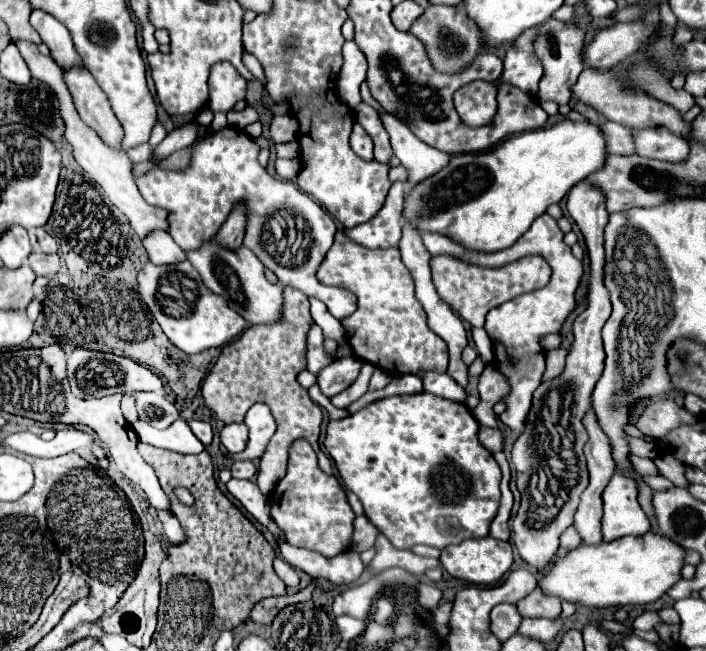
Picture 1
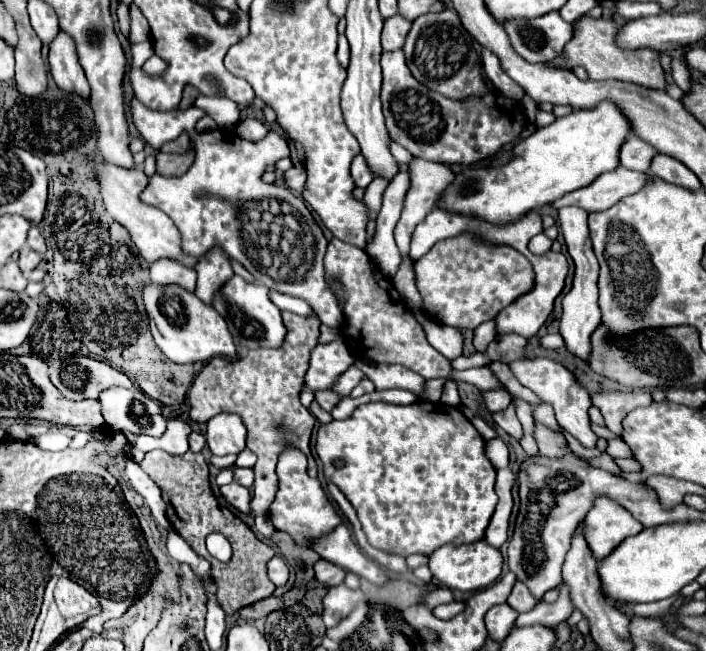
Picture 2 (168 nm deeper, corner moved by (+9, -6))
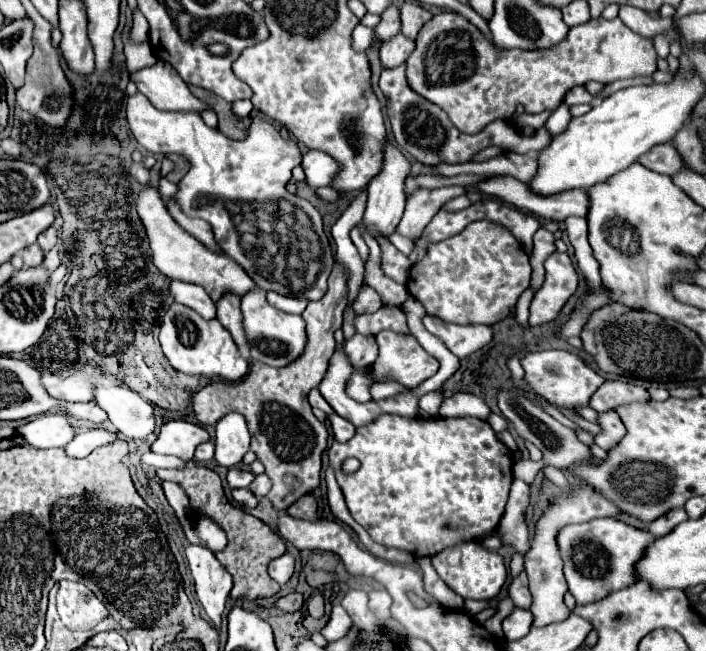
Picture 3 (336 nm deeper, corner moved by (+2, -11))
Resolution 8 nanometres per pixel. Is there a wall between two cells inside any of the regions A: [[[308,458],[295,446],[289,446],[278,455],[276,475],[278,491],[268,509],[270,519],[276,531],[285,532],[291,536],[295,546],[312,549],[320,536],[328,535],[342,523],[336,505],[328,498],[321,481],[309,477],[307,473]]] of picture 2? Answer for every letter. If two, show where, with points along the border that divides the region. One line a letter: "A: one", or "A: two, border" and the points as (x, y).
A: one

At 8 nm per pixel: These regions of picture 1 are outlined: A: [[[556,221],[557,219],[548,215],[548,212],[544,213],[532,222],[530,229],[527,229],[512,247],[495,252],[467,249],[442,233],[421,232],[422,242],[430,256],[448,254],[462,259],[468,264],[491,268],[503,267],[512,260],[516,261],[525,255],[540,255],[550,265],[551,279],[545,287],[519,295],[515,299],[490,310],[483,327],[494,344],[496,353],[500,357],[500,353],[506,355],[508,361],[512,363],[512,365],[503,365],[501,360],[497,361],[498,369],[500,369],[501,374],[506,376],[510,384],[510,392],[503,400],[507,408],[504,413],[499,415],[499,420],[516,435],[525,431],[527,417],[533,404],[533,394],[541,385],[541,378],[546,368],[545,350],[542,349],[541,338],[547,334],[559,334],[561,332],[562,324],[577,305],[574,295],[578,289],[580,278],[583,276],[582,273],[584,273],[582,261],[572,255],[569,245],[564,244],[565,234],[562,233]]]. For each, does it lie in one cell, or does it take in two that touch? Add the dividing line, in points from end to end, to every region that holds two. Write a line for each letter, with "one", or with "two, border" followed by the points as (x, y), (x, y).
A: one

